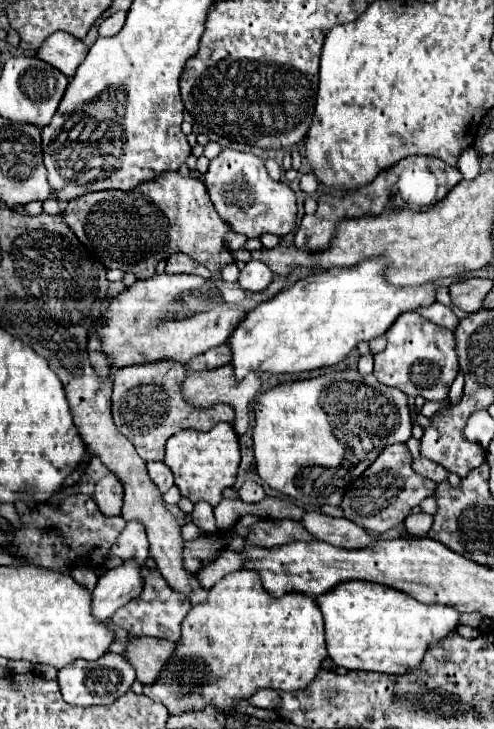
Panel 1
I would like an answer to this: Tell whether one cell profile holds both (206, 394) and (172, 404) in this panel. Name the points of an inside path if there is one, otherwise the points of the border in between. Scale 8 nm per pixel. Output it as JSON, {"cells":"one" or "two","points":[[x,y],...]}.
{"cells":"two","points":[[216,369],[187,373],[184,380],[181,381],[183,399],[188,404],[194,406],[194,408],[208,409],[218,404],[231,407]]}

